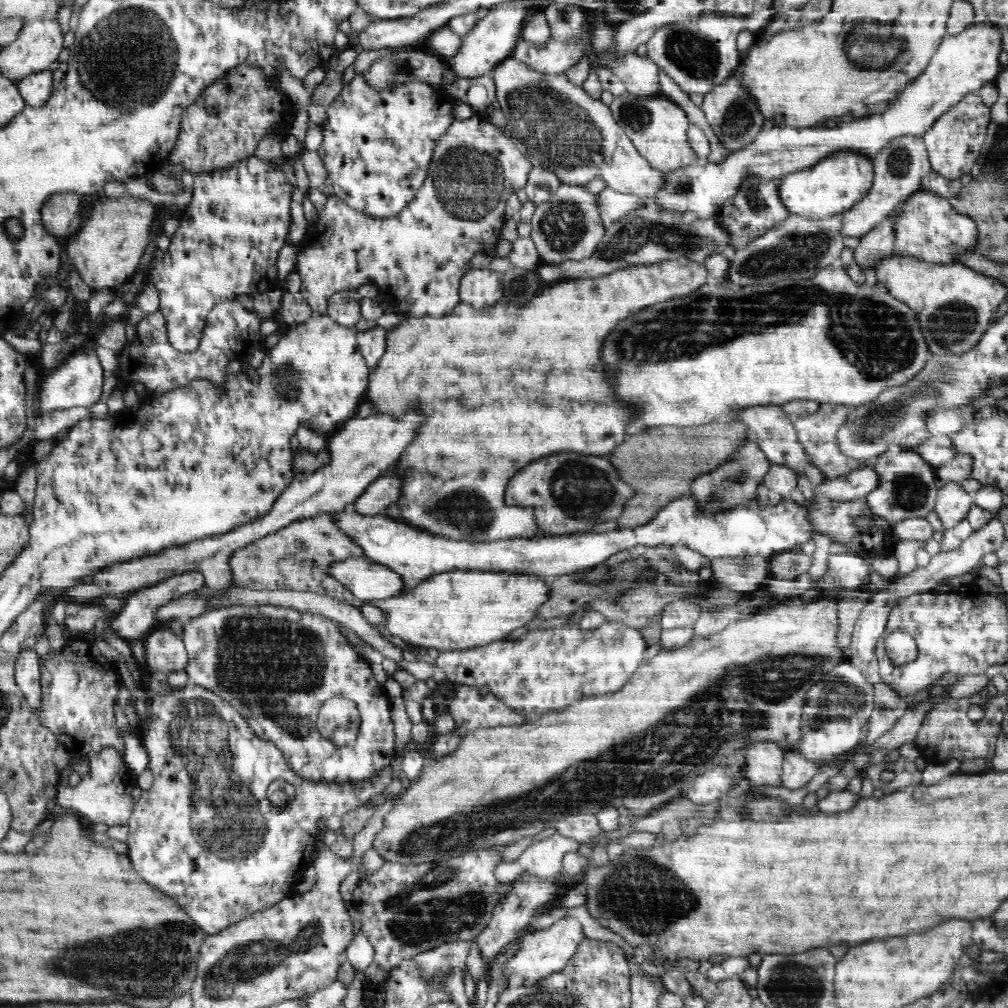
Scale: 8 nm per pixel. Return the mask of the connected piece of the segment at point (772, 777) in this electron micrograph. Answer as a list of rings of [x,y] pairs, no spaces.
[[[760,741],[746,747],[746,778],[748,783],[780,786],[785,751],[776,742]]]

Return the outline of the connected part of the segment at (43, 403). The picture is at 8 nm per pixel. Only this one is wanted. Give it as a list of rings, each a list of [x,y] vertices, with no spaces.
[[[88,350],[86,354],[78,354],[72,358],[66,358],[58,370],[42,373],[38,381],[40,396],[38,396],[38,415],[72,406],[91,407],[102,394],[102,382],[104,382],[104,369],[94,350]]]

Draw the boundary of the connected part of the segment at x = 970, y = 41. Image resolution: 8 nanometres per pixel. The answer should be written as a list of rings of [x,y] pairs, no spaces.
[[[976,21],[976,24],[969,25],[962,32],[956,35],[946,35],[936,52],[929,60],[927,67],[920,76],[917,76],[910,84],[904,87],[904,90],[888,105],[888,110],[878,116],[861,117],[854,119],[852,122],[842,123],[836,128],[790,128],[775,126],[770,130],[761,130],[756,139],[745,148],[736,150],[734,155],[728,156],[723,162],[710,163],[707,158],[698,160],[688,167],[679,168],[678,171],[668,172],[667,180],[669,184],[664,191],[660,191],[658,196],[658,204],[653,208],[657,210],[662,207],[662,211],[673,214],[682,215],[684,211],[698,216],[700,219],[708,219],[714,215],[714,211],[718,206],[724,204],[738,190],[741,182],[750,174],[756,177],[764,178],[764,181],[772,181],[776,178],[784,178],[794,172],[801,172],[803,169],[810,168],[812,165],[826,158],[832,152],[838,150],[855,150],[855,152],[863,152],[868,158],[873,159],[885,148],[890,141],[896,137],[905,136],[905,134],[915,134],[915,136],[924,137],[928,131],[939,120],[943,113],[948,112],[952,105],[958,104],[968,93],[978,92],[984,85],[993,84],[999,72],[1003,67],[998,62],[998,56],[1002,52],[1001,46],[1002,29],[994,23],[994,21]]]

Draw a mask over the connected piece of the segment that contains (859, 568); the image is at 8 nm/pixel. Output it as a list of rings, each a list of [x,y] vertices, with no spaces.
[[[852,553],[831,554],[827,558],[826,574],[834,578],[838,587],[848,591],[860,588],[870,569],[866,559]]]

